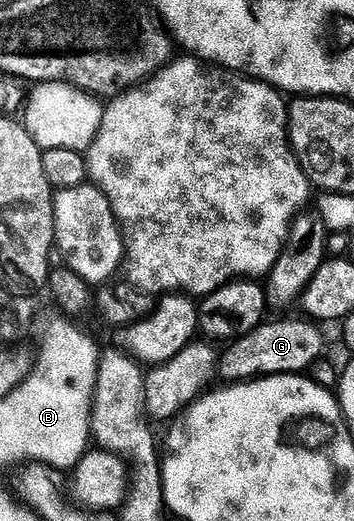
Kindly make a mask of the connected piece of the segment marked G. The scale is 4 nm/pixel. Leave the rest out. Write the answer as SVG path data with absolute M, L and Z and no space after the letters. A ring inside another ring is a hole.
M267 319L256 330L238 337L220 358L220 376L226 382L253 380L259 376L293 376L313 369L323 359L326 340L317 323L309 319ZM318 327L318 328L317 328ZM306 368L306 369L305 369Z

